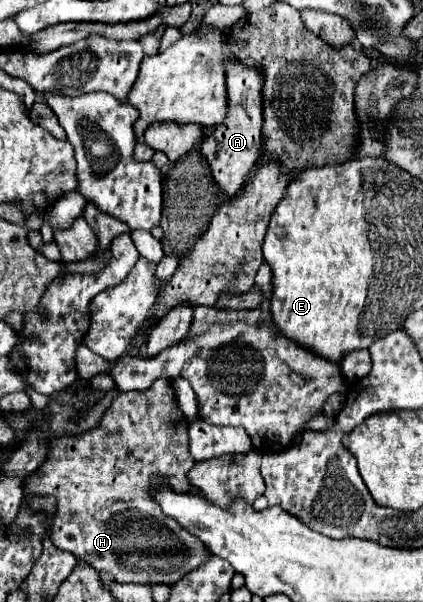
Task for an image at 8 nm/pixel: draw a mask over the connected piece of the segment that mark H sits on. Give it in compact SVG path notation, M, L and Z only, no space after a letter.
M156 379L146 391L126 391L120 393L112 407L104 413L100 427L84 433L84 435L64 435L56 437L48 445L48 455L42 465L24 479L22 491L24 499L28 497L56 497L56 511L52 519L48 519L48 537L50 541L74 553L78 559L86 561L100 573L108 573L114 581L122 583L166 583L172 585L188 569L196 569L208 559L208 551L202 541L184 531L176 521L166 517L162 509L148 497L148 489L152 485L172 485L176 491L188 491L188 471L196 465L188 447L188 417L180 411L176 403L176 395L172 389L172 381Z

